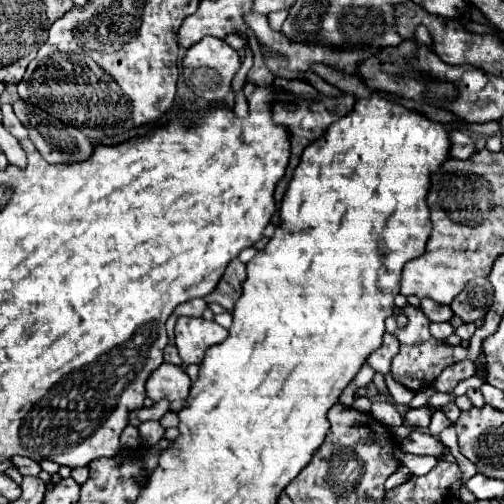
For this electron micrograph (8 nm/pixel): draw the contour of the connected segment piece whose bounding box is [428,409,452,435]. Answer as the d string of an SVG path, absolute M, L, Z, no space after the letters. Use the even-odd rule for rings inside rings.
M436 409L434 411L434 415L432 415L432 421L430 421L430 425L428 425L428 429L434 433L434 435L438 435L440 431L444 431L446 427L450 427L452 423L450 423L450 419L440 411L440 409Z

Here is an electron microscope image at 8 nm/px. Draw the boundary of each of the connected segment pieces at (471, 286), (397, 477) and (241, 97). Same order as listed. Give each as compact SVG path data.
M478 277L462 289L450 307L464 323L476 323L486 317L488 309L492 307L492 297L494 289L490 287L490 281L486 277Z
M398 467L386 481L386 489L392 489L392 487L398 487L400 483L404 483L404 479L410 477L410 471L406 467Z
M242 91L235 95L233 112L237 117L240 118L244 118L249 114L246 97Z

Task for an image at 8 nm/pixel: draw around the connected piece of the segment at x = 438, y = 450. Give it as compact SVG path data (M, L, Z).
M412 431L402 443L400 443L402 451L406 453L414 453L414 455L442 455L446 451L446 447L434 439L430 433L426 431Z

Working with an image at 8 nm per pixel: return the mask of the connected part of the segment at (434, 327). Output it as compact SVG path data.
M430 323L430 333L436 339L444 339L444 337L448 337L448 335L454 333L454 327L450 323Z

